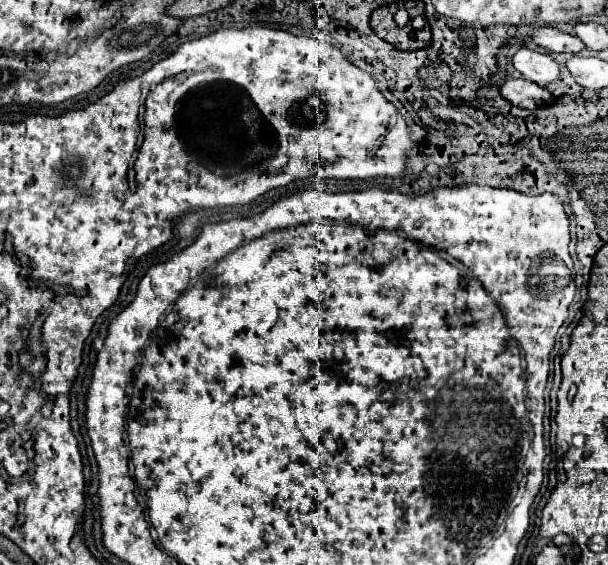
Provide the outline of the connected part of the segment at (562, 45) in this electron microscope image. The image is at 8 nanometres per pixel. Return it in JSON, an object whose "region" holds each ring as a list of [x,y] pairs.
{"region":[[[537,27],[537,29],[533,29],[531,39],[535,45],[539,45],[551,53],[573,53],[575,55],[585,47],[577,37],[563,33],[555,27]]]}

